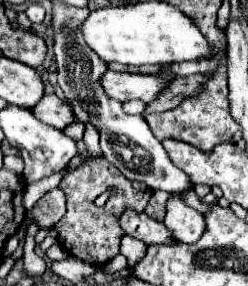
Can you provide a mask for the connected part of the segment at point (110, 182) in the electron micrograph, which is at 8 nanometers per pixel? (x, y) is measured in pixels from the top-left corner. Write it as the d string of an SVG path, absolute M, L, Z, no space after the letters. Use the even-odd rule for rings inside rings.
M104 158L88 160L82 166L78 166L76 170L68 172L62 178L58 188L66 194L66 214L54 226L54 230L58 232L58 242L72 256L76 256L92 266L106 264L120 252L120 240L124 236L124 230L118 224L120 214L128 208L132 208L136 212L144 212L144 208L148 206L148 200L150 200L148 186L142 186L142 182L130 182L120 170L110 166L110 162L104 162ZM106 190L114 190L114 194L108 198L106 206L98 208L94 204L94 200L96 200L96 196L100 196Z

